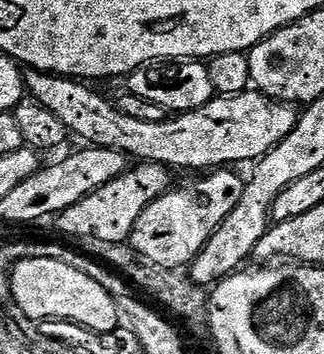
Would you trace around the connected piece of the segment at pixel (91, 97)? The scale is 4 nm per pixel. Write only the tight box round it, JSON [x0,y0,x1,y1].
[25,69,297,172]

